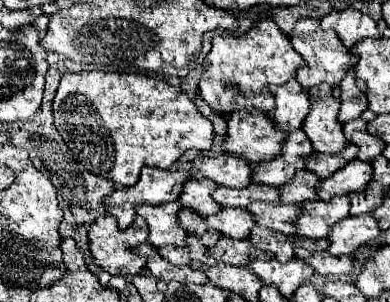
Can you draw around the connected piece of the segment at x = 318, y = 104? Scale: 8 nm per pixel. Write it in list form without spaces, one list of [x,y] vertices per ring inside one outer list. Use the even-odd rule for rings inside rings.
[[[320,84],[310,88],[310,114],[306,116],[302,130],[308,134],[316,152],[342,152],[348,144],[338,122],[340,110],[340,88]]]

